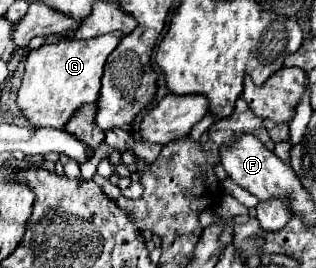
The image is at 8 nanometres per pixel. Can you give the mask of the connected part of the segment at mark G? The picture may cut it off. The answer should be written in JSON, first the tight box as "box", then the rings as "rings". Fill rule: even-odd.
{"box":[17,32,125,128],"rings":[[[109,32],[91,40],[77,40],[75,36],[65,36],[59,42],[43,44],[27,54],[23,84],[19,88],[17,104],[21,112],[37,128],[63,128],[71,114],[81,104],[91,104],[99,96],[101,76],[107,56],[117,48],[125,34]]]}

